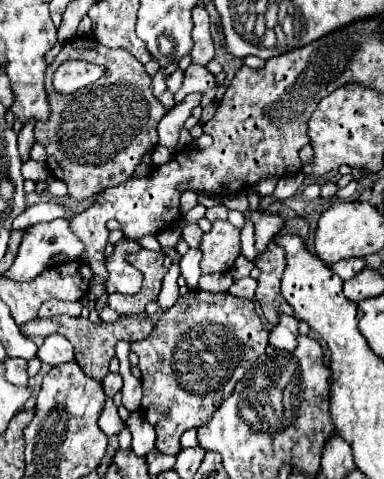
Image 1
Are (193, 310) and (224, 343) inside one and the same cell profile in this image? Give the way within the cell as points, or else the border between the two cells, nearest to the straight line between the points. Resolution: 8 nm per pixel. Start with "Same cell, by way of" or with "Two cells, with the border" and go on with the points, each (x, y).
Same cell, by way of (216, 341)

